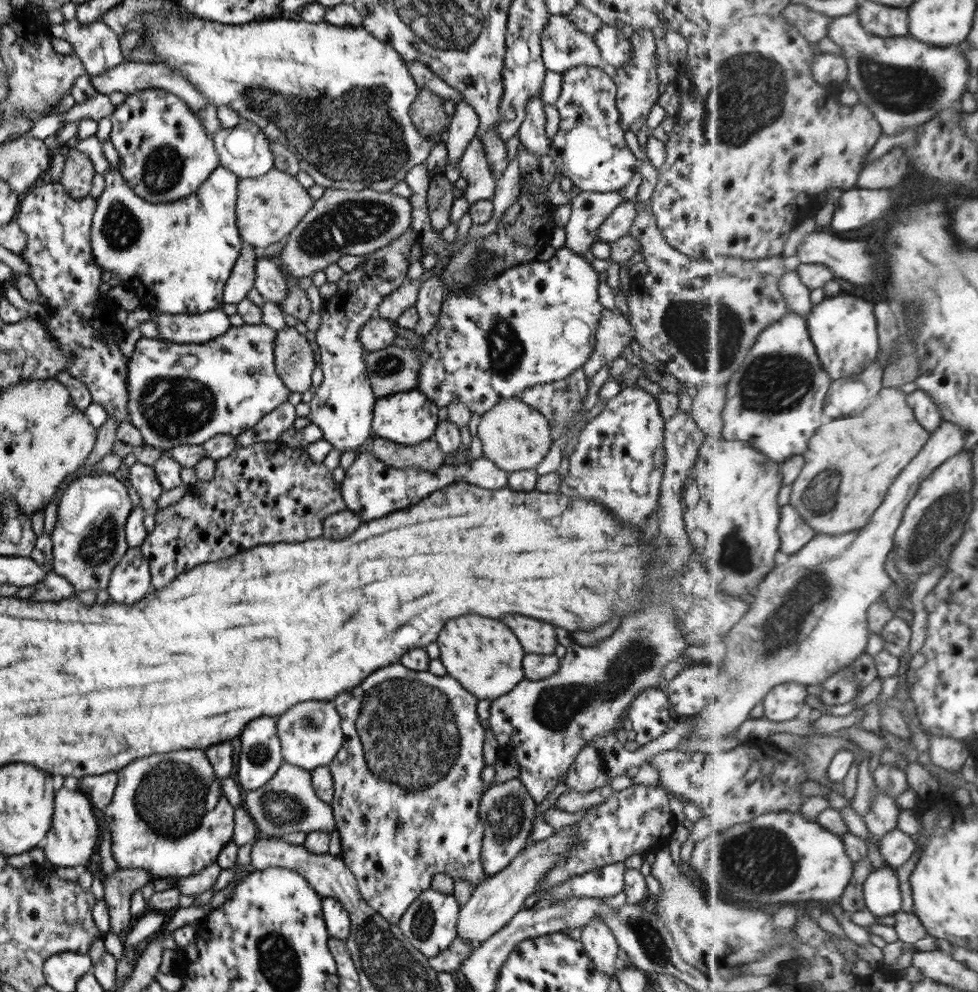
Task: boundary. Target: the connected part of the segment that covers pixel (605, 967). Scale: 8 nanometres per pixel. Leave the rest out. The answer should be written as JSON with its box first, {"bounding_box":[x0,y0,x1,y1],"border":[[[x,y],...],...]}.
{"bounding_box":[580,917,620,975],"border":[[[594,917],[581,929],[580,940],[587,955],[599,971],[614,975],[620,966],[616,954],[619,944],[610,927],[600,917]]]}

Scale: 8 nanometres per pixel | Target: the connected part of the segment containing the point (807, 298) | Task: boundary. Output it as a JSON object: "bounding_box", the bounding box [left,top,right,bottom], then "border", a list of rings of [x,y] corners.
{"bounding_box":[781,269,815,316],"border":[[[798,269],[790,271],[782,277],[781,289],[789,302],[789,309],[792,313],[808,316],[815,307],[813,301],[813,290],[804,284]]]}

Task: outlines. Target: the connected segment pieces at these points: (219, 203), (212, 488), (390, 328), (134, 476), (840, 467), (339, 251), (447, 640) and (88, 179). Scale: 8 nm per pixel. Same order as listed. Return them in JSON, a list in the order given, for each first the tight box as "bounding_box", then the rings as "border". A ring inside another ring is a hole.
[{"bounding_box":[91,165,243,315],"border":[[[218,165],[218,169],[215,169],[210,177],[192,194],[186,195],[184,198],[178,199],[174,202],[169,203],[153,203],[148,202],[146,199],[140,198],[138,195],[132,191],[129,184],[117,168],[108,168],[106,174],[104,174],[104,179],[106,179],[106,188],[102,195],[97,198],[97,205],[93,214],[92,226],[91,226],[91,238],[92,238],[92,251],[94,254],[94,259],[96,259],[97,265],[104,271],[109,270],[112,274],[120,276],[121,280],[130,281],[130,286],[134,288],[137,292],[137,299],[141,302],[141,306],[150,310],[150,312],[160,312],[168,314],[189,314],[193,315],[202,314],[208,312],[209,310],[222,308],[223,302],[223,290],[226,281],[231,275],[233,266],[235,265],[238,256],[243,246],[242,238],[240,238],[240,233],[238,230],[238,225],[236,224],[236,203],[237,203],[237,193],[238,193],[238,182],[239,178],[236,174],[226,170],[222,165]]]},{"bounding_box":[141,442,347,590],"border":[[[258,442],[247,447],[235,448],[226,458],[216,461],[214,477],[209,481],[197,481],[188,486],[186,494],[174,504],[167,506],[165,509],[158,509],[155,514],[154,530],[147,533],[144,542],[141,544],[142,554],[149,560],[149,571],[151,572],[151,583],[153,590],[165,588],[179,574],[194,568],[195,566],[214,562],[222,558],[228,558],[242,551],[253,549],[254,546],[263,544],[274,544],[277,542],[304,542],[323,536],[323,522],[327,516],[344,511],[347,509],[344,497],[342,496],[341,483],[332,479],[332,471],[324,463],[315,463],[306,452],[305,447],[291,446],[288,444],[270,444],[270,442]]]},{"bounding_box":[359,317,398,352],"border":[[[373,317],[362,326],[359,341],[368,352],[389,347],[397,337],[398,327],[396,320]]]},{"bounding_box":[129,461,164,508],"border":[[[136,461],[129,468],[129,473],[129,481],[140,496],[139,503],[143,508],[150,508],[152,504],[156,505],[164,490],[156,478],[154,467]]]},{"bounding_box":[791,387,933,534],"border":[[[884,387],[882,393],[862,413],[854,418],[827,420],[810,441],[809,452],[803,454],[807,465],[793,484],[791,504],[822,534],[846,534],[870,524],[872,517],[889,496],[890,486],[914,462],[929,444],[933,434],[921,423],[917,411],[910,406],[910,396],[901,387]]]},{"bounding_box":[280,188,411,276],"border":[[[370,188],[360,191],[326,189],[291,230],[280,253],[281,266],[295,276],[313,276],[342,256],[371,255],[396,241],[411,226],[411,202],[406,197]]]},{"bounding_box":[438,614,525,701],"border":[[[476,614],[454,618],[444,624],[438,636],[438,646],[440,660],[446,666],[446,672],[476,698],[493,701],[509,693],[525,678],[522,670],[524,650],[510,628],[498,620],[482,618]]]},{"bounding_box":[59,147,97,198],"border":[[[67,147],[64,152],[66,161],[59,183],[72,198],[84,198],[90,194],[93,178],[97,174],[92,161],[76,148]]]}]

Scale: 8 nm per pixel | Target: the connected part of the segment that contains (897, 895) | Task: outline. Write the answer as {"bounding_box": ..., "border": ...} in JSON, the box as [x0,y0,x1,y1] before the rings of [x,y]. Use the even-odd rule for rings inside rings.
{"bounding_box":[865,867,904,916],"border":[[[896,867],[874,869],[865,884],[867,908],[876,916],[890,916],[902,912],[904,898]]]}

